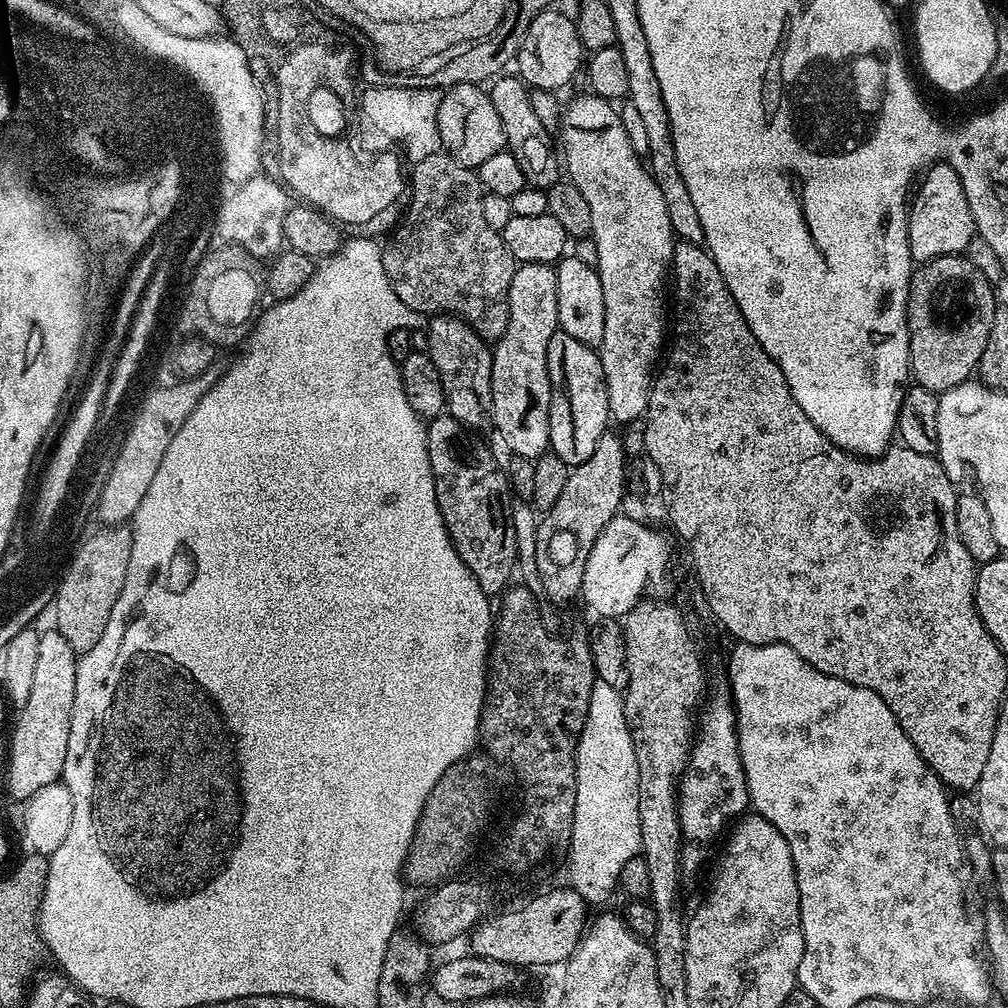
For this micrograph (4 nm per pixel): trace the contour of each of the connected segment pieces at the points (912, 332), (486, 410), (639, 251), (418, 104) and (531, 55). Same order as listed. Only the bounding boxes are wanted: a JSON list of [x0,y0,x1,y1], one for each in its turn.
[[908,254,998,394],[426,315,492,430],[562,94,674,424],[358,87,441,162],[514,10,586,92]]

